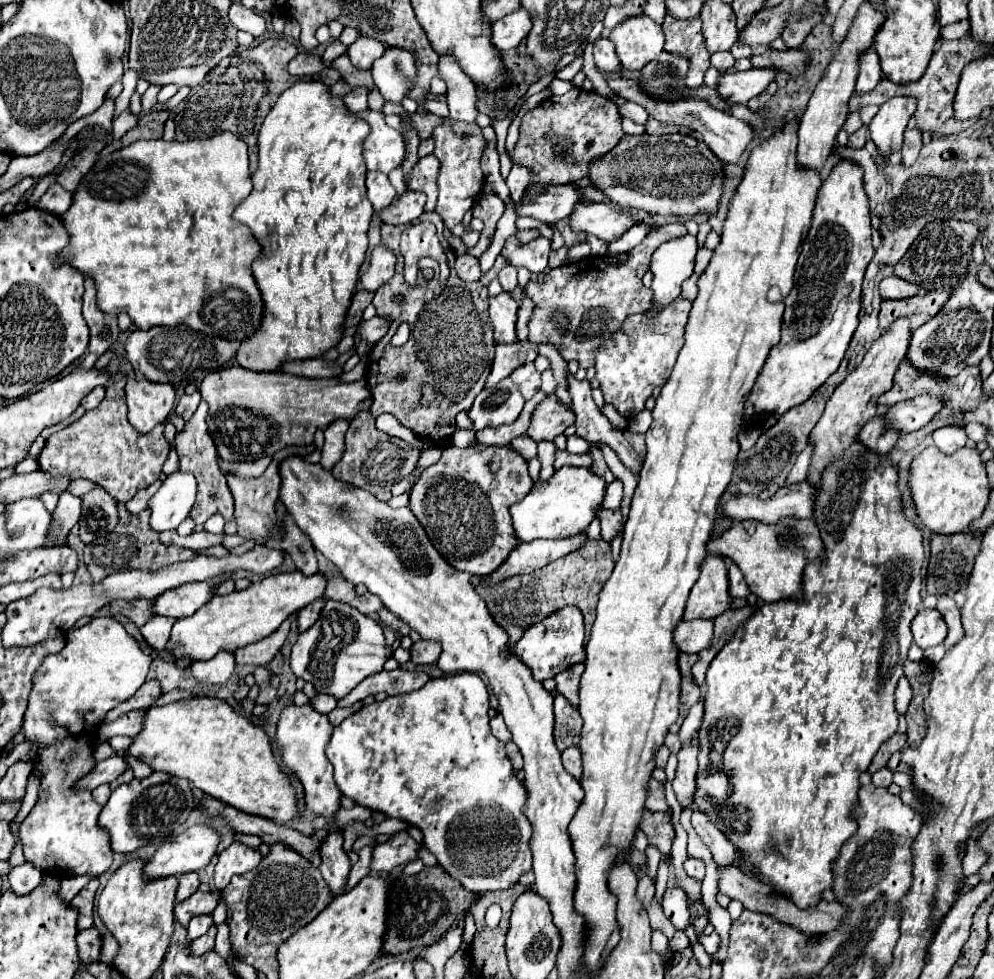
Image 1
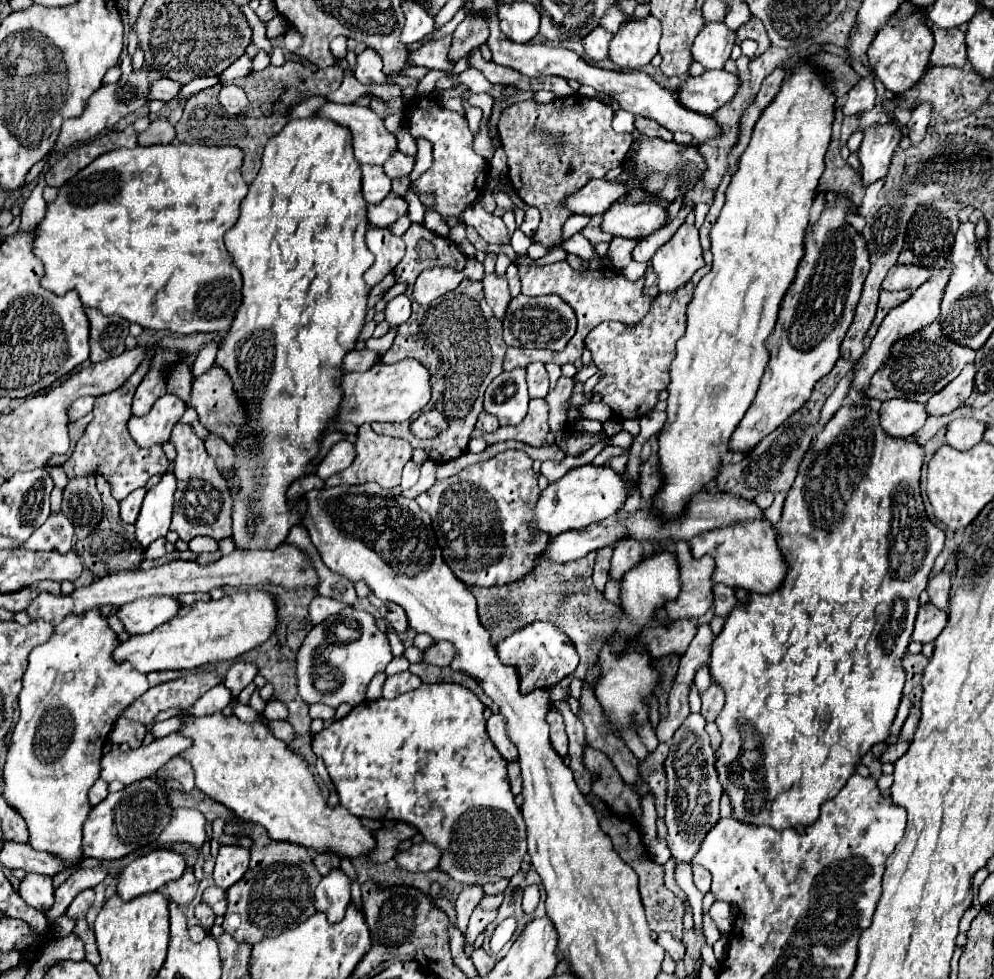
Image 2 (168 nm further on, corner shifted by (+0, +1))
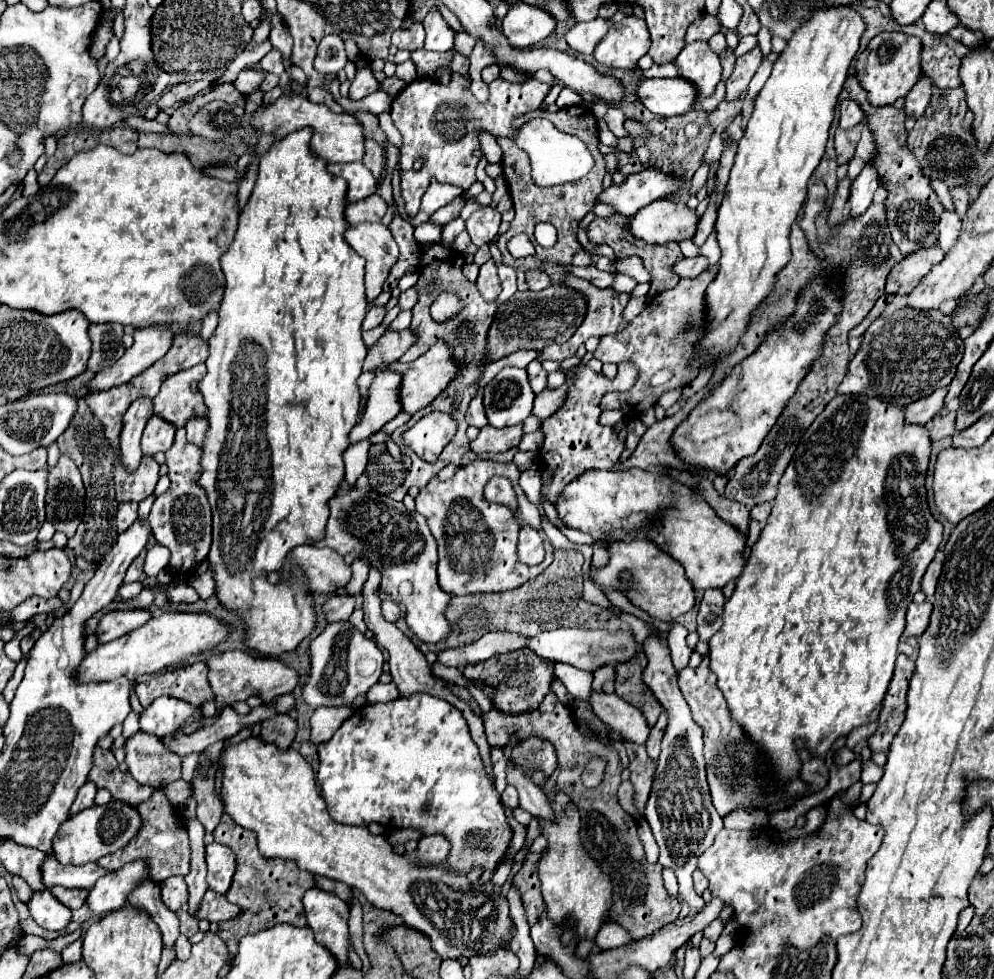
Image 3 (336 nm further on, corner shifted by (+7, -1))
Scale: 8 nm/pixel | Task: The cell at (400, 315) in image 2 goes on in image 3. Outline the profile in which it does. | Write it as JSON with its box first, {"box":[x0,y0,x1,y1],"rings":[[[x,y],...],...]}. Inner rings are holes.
{"box":[398,289,416,311],"rings":[[[408,289],[408,291],[404,291],[404,293],[400,293],[400,297],[398,297],[398,307],[402,309],[402,311],[410,311],[414,305],[416,305],[416,291],[414,289]]]}

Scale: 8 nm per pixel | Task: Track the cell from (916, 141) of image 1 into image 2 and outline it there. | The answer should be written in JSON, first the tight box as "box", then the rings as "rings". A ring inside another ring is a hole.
{"box":[907,103,931,143],"rings":[[[929,103],[917,105],[915,111],[911,113],[909,123],[907,123],[907,131],[909,131],[911,143],[919,143],[919,141],[925,137],[929,119],[931,119],[931,105],[929,105]]]}

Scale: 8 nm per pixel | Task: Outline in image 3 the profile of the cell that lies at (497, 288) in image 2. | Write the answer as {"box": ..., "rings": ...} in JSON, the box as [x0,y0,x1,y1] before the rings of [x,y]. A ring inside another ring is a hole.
{"box":[476,259,500,301],"rings":[[[492,259],[480,267],[476,285],[478,285],[478,291],[482,293],[484,301],[496,301],[496,297],[500,293],[500,279],[498,279],[498,269]]]}

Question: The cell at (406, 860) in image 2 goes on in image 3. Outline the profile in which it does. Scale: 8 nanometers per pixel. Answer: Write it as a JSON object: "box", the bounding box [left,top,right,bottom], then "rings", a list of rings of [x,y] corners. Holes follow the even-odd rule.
{"box":[414,835,448,865],"rings":[[[430,835],[418,841],[414,855],[422,865],[440,865],[448,857],[448,851],[448,841],[442,835]]]}

